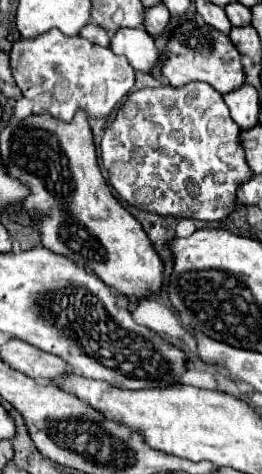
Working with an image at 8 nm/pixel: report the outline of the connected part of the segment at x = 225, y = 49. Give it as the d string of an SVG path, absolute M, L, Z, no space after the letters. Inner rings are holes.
M181 19L181 23L171 23L169 25L169 33L167 33L167 59L161 59L161 73L163 77L169 81L169 85L173 87L181 87L187 85L191 81L205 81L209 83L215 91L219 93L229 93L237 87L241 87L245 83L245 73L243 73L243 65L241 65L241 55L235 49L235 45L231 43L231 39L227 35L223 35L217 29L211 29L207 23L197 23L193 19ZM195 37L201 39L201 47L199 49L191 49L185 39Z

